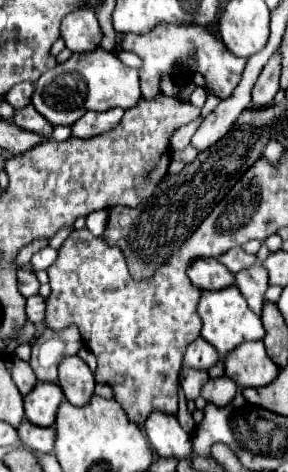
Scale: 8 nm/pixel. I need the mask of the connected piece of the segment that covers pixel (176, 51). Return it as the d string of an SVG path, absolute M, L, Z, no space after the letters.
M158 23L152 31L144 35L124 33L120 39L120 47L124 51L136 53L142 59L142 67L138 69L138 73L140 73L144 99L154 99L160 93L160 81L164 75L176 81L176 79L184 79L188 73L200 73L206 79L206 91L220 99L226 99L240 83L242 71L248 63L248 59L228 53L226 45L216 35L212 35L206 27L200 25Z

